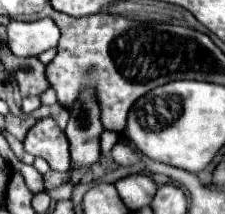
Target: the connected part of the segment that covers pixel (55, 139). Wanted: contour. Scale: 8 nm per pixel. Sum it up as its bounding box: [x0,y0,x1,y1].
[24,117,70,171]

